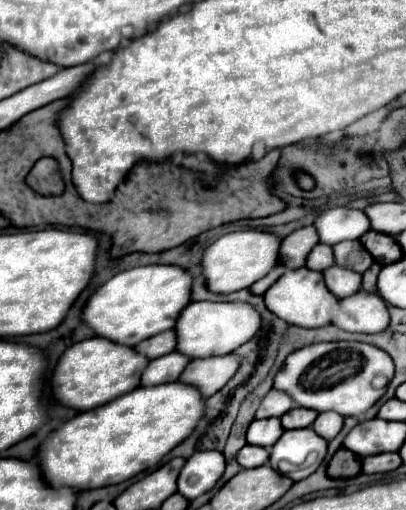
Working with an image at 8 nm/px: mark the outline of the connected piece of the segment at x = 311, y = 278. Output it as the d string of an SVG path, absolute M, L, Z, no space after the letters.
M308 268L286 272L274 286L264 294L268 310L272 310L278 318L286 320L292 326L300 328L322 328L332 322L332 314L336 312L338 298L324 284L322 272L314 272Z

